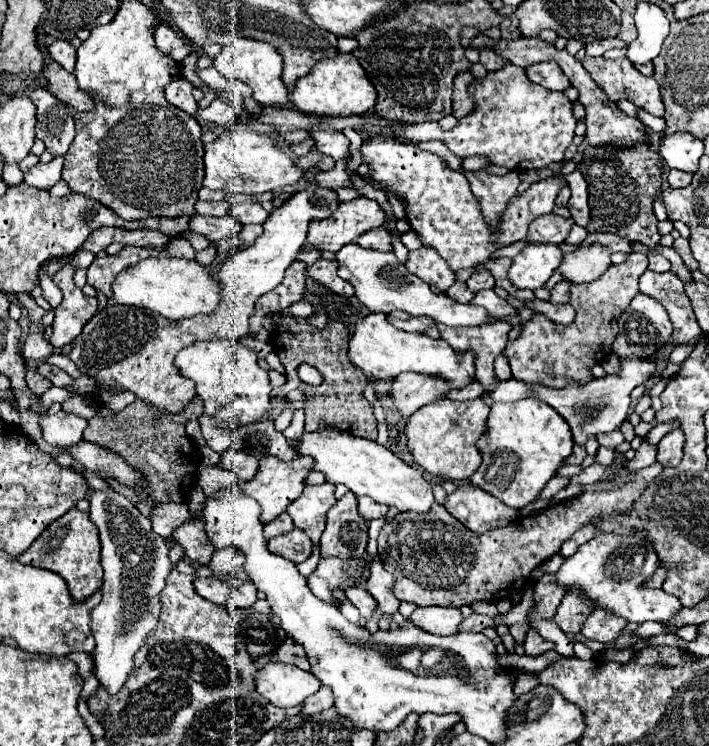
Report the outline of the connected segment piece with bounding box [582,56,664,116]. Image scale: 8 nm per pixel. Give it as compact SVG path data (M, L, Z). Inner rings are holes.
M586 56L582 60L582 66L586 68L586 72L592 76L592 80L604 90L604 94L612 100L628 100L640 108L644 108L646 112L654 114L654 116L664 116L664 104L660 100L660 92L658 92L658 82L654 78L642 76L634 64L628 58L618 58L618 60L606 60L606 58L592 58Z

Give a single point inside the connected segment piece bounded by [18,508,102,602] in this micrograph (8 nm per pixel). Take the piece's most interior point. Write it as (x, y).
(70, 547)

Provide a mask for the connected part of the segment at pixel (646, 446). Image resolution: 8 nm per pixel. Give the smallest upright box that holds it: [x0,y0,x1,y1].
[626,440,658,472]

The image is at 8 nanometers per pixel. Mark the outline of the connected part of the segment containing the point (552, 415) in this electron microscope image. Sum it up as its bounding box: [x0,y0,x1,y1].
[470,398,574,510]

